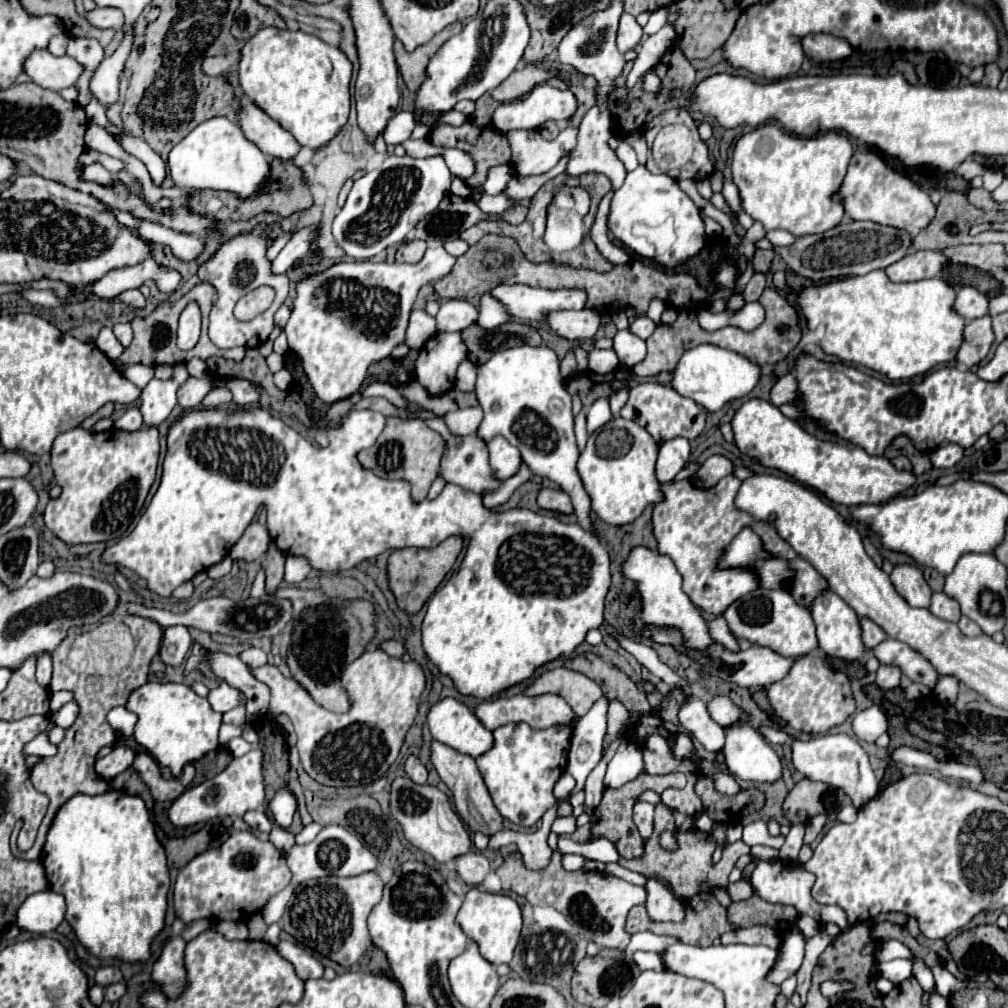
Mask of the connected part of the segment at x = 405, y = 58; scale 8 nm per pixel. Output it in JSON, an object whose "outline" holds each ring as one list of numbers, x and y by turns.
{"outline":[[453,23,449,27,445,27,443,31,439,31,429,43,417,47,415,51,407,53,401,45,401,41,395,41,395,59,397,59,397,65,399,65,399,73,407,85,409,91,417,91,419,85,423,83,425,79,425,65,427,61,437,53,437,49,453,35,457,35,461,31,461,23]]}

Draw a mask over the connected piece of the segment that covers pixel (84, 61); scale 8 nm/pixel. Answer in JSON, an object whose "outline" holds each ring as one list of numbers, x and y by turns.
{"outline":[[71,39,67,47,67,55,83,65,83,77,79,77,79,81,75,83,75,89,87,91,91,73,103,61,103,47,99,45,97,39]]}

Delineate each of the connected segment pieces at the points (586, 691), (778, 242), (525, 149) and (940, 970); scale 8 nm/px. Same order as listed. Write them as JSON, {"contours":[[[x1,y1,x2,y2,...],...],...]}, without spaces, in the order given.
{"contours":[[[565,667,543,673,525,691,525,695,529,695,529,697,537,697,543,693,555,693,555,695,563,697,579,717,583,717,583,713,587,713,591,709,591,705,595,701,599,701,599,697,603,697,601,687,593,679,585,677,583,673,565,669]],[[775,229,775,231,769,231,769,241,773,247,787,247,795,243,795,237,783,229]],[[577,127,563,129,555,139,541,137,539,131,509,131,505,137,509,139,513,157,513,171,519,175,543,175,557,165,557,161,575,149,577,145]],[[943,965,931,967,931,971,935,975,935,993,941,995,941,997,951,997,953,993,957,993,957,991,967,987,965,981,961,981,953,973,949,973]]]}

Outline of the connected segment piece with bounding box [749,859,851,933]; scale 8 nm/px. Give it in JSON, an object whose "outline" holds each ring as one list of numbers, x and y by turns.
{"outline":[[777,859,777,861,757,861,749,881,751,881,755,893,769,903,793,905,799,913,811,915,815,921,821,919,821,925,823,923,837,923,843,933,847,933,847,929,851,929,851,925,847,925,847,913,843,913,843,909,839,909,839,905,821,905,819,907,819,903,811,897,811,885,815,883,815,875,809,873,807,869,803,869,799,863,785,863,781,859]]}

